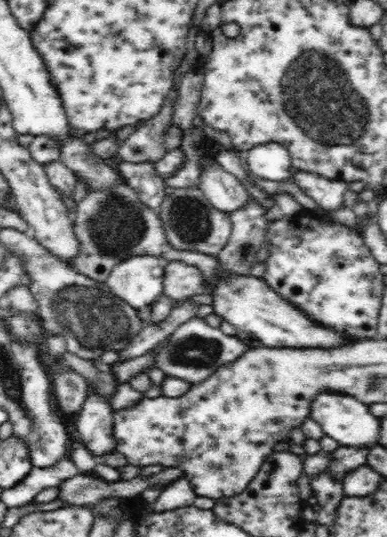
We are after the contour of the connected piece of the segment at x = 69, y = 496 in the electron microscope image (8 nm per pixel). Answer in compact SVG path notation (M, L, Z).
M91 477L61 481L56 499L67 507L92 506L104 498L116 495L117 483L103 482Z

